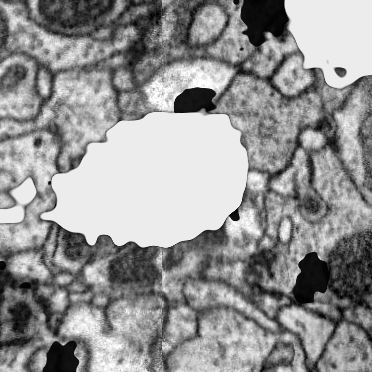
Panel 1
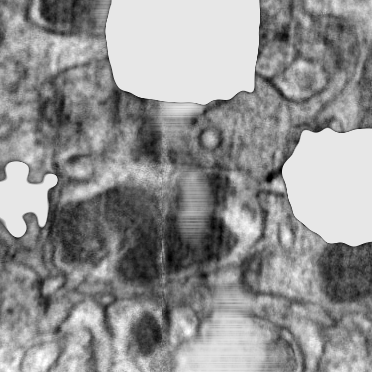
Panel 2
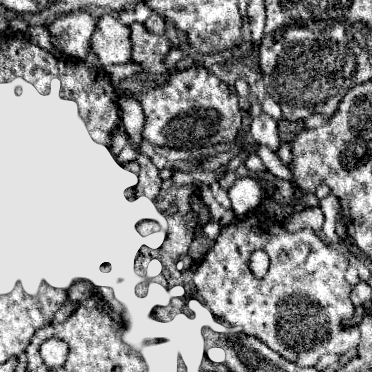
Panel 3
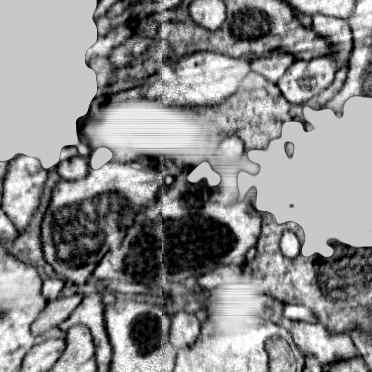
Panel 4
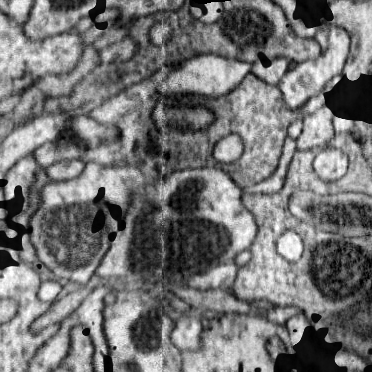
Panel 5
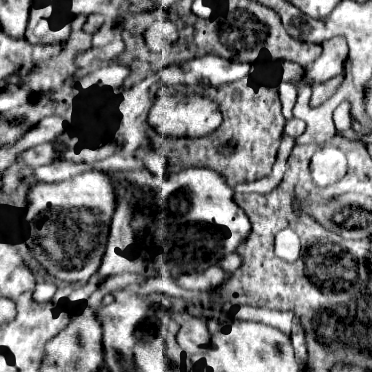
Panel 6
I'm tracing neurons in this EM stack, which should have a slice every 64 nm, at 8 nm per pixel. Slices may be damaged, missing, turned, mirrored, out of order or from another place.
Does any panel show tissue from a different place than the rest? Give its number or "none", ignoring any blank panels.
3

